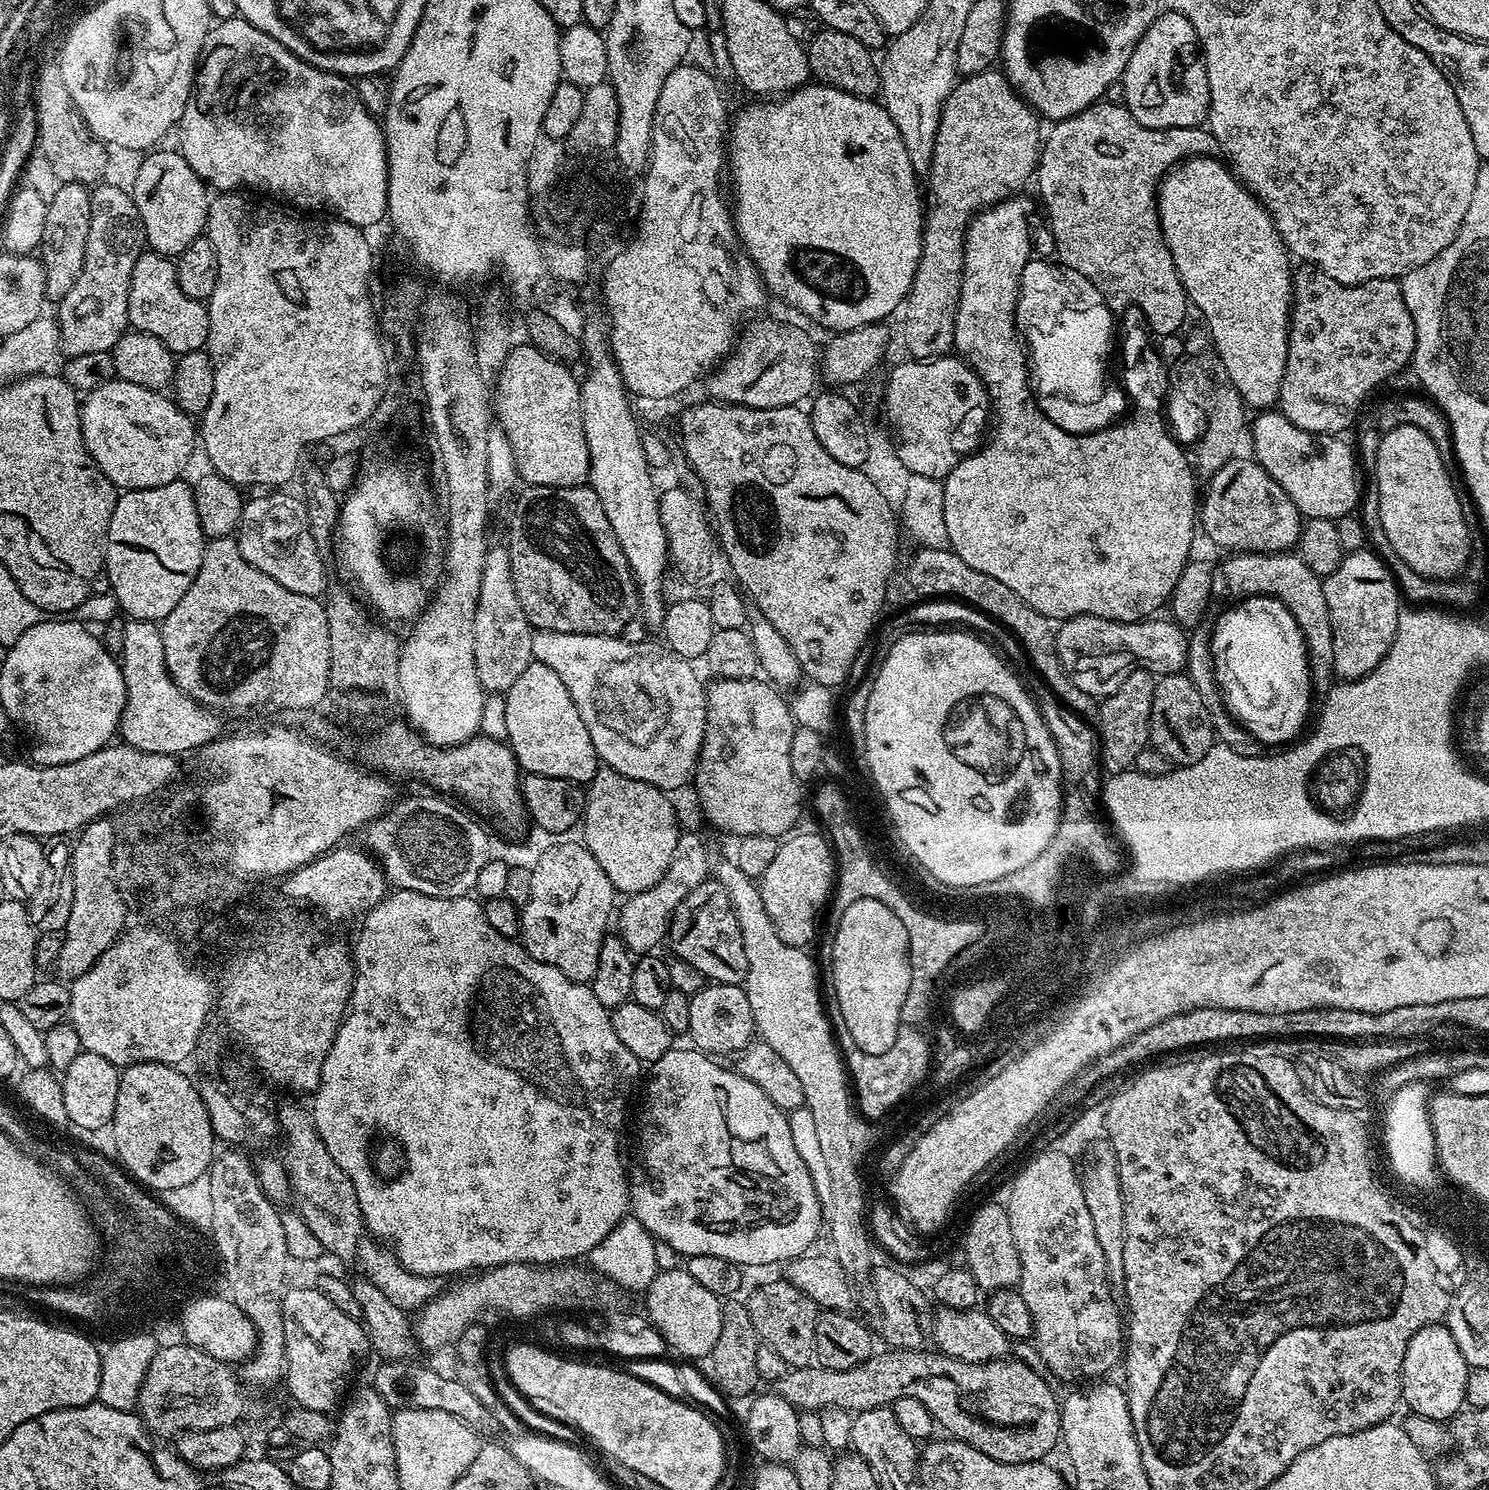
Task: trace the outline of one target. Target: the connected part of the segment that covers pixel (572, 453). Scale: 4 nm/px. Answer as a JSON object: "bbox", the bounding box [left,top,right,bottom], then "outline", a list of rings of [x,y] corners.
{"bbox":[494,342,590,488],"outline":[[[531,342],[523,343],[517,345],[515,349],[509,354],[509,356],[505,360],[504,368],[501,369],[499,373],[497,373],[494,376],[494,382],[496,382],[496,388],[494,384],[494,420],[495,423],[500,427],[501,430],[503,430],[506,434],[506,438],[509,439],[510,442],[510,448],[513,451],[514,456],[514,462],[516,463],[516,474],[517,477],[521,481],[525,480],[525,485],[528,486],[535,486],[538,488],[579,488],[581,486],[588,484],[588,471],[590,470],[590,450],[588,449],[588,443],[586,442],[586,430],[584,429],[584,411],[582,410],[582,406],[580,405],[580,386],[581,381],[578,379],[576,380],[576,376],[574,373],[571,372],[570,369],[567,368],[565,361],[563,359],[557,358],[555,356],[549,356],[547,353],[545,353],[542,349],[536,348],[535,345],[533,345]]]}

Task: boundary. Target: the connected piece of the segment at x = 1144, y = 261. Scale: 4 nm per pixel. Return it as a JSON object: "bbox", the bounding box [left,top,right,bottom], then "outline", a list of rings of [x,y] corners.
{"bbox":[1034,102,1222,338],"outline":[[[1107,102],[1091,104],[1089,108],[1074,114],[1070,118],[1055,121],[1051,128],[1052,133],[1049,136],[1047,133],[1040,150],[1034,173],[1034,184],[1036,180],[1036,188],[1040,191],[1040,200],[1044,203],[1044,212],[1048,215],[1048,228],[1052,231],[1052,240],[1056,243],[1057,254],[1060,255],[1057,256],[1059,263],[1086,277],[1100,291],[1102,298],[1106,301],[1109,308],[1113,310],[1119,310],[1119,308],[1137,308],[1148,319],[1149,326],[1157,332],[1157,337],[1161,338],[1179,333],[1181,331],[1180,327],[1184,324],[1184,319],[1188,316],[1188,308],[1190,312],[1190,301],[1180,281],[1178,270],[1174,266],[1174,258],[1166,246],[1164,235],[1160,229],[1160,215],[1156,212],[1156,198],[1160,181],[1177,164],[1194,156],[1219,157],[1221,155],[1222,149],[1214,138],[1214,134],[1204,126],[1198,128],[1147,128],[1138,123],[1128,113],[1127,107],[1124,104],[1109,104]]]}

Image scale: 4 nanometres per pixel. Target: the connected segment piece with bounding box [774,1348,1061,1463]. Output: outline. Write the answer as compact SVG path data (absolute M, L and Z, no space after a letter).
M898 1348L895 1350L887 1350L888 1352L877 1351L866 1362L862 1362L858 1366L854 1366L850 1370L830 1370L829 1368L821 1368L819 1366L809 1366L807 1368L792 1368L788 1370L783 1377L775 1381L774 1390L782 1398L786 1398L786 1402L790 1402L797 1410L806 1412L820 1412L826 1408L843 1408L849 1414L865 1412L871 1408L883 1408L891 1406L894 1401L903 1396L910 1398L918 1398L918 1402L922 1402L922 1406L926 1406L926 1410L930 1410L930 1414L935 1418L937 1425L941 1429L945 1428L949 1437L960 1440L962 1443L968 1443L972 1447L976 1447L982 1453L989 1455L990 1458L996 1459L1000 1463L1030 1463L1032 1460L1043 1461L1048 1455L1047 1452L1052 1447L1061 1443L1061 1427L1060 1427L1060 1411L1061 1401L1057 1398L1056 1392L1051 1388L1049 1381L1045 1377L1039 1376L1030 1366L1015 1358L1001 1358L998 1360L987 1360L986 1362L966 1362L959 1360L953 1356L948 1356L945 1352L939 1350L921 1350L918 1348Z

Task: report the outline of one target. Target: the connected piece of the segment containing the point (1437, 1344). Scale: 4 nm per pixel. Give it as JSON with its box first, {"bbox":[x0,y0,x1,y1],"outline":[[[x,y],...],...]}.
{"bbox":[1400,1323,1469,1422],"outline":[[[1443,1323],[1428,1324],[1418,1329],[1406,1346],[1406,1358],[1402,1362],[1400,1375],[1403,1403],[1408,1403],[1412,1407],[1409,1409],[1417,1416],[1441,1422],[1451,1421],[1465,1407],[1469,1371],[1466,1358],[1462,1358],[1462,1350],[1458,1350],[1458,1342],[1454,1342],[1450,1330]]]}

